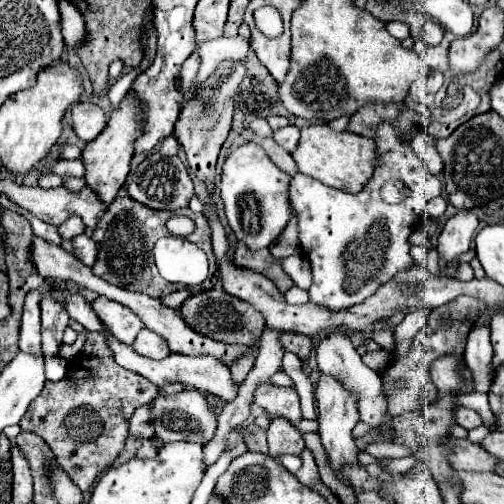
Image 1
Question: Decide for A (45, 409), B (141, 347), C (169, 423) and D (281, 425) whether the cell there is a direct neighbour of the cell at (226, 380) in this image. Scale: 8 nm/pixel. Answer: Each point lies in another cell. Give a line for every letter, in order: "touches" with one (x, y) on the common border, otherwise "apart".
A: touches (132, 370)
B: touches (148, 356)
C: touches (197, 389)
D: apart

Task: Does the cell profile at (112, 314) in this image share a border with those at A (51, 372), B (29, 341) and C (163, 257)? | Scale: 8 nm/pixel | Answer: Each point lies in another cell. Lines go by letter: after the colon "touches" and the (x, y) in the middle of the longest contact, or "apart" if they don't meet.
A: apart
B: apart
C: apart

